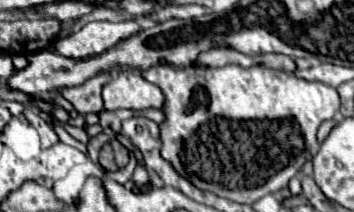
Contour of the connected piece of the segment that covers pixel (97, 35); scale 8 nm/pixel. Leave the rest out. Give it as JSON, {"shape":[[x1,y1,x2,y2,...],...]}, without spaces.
{"shape":[[127,19,127,21,119,21,119,23,91,21,79,33,59,39,55,43,55,51,63,57,81,61,81,59,105,53,107,49,137,35,139,31,141,31,141,27,135,19]]}

